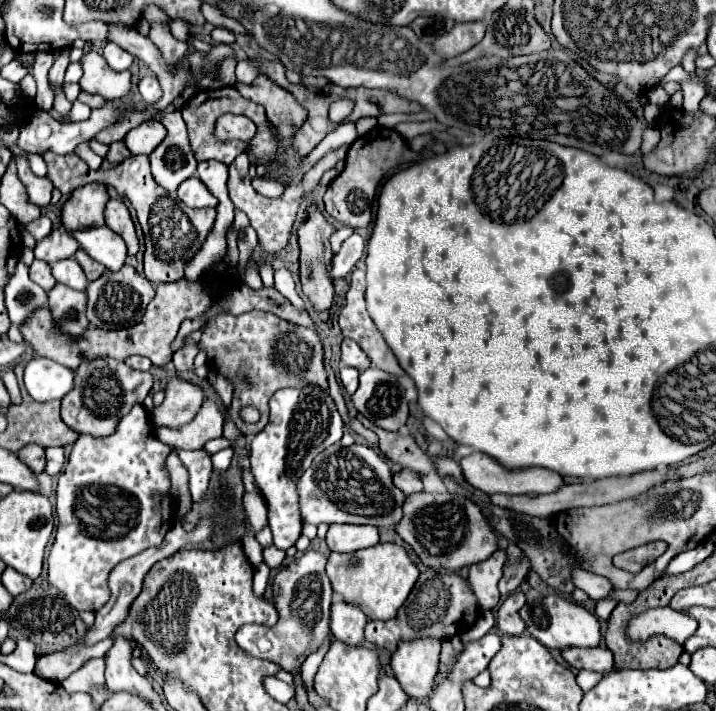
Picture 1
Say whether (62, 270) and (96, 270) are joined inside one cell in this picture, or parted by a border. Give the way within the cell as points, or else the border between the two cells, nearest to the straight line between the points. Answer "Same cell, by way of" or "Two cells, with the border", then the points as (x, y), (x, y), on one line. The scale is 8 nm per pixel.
Two cells, with the border (74, 256), (75, 260), (79, 263), (79, 266), (84, 270), (84, 273), (86, 274), (86, 279), (89, 282)

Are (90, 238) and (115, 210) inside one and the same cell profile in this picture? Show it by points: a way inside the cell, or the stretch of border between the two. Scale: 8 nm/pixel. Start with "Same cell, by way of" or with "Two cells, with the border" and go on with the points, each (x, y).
Two cells, with the border (105, 226), (108, 226), (124, 239), (129, 256)

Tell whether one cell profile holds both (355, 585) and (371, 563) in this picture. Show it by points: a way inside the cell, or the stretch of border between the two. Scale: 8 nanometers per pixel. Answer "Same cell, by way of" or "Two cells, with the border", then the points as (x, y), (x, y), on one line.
Same cell, by way of (365, 576)

